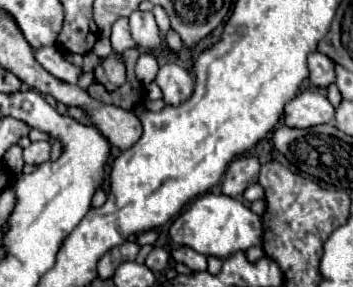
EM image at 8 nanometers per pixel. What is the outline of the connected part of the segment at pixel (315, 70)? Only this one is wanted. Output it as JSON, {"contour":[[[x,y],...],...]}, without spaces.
{"contour":[[[321,53],[309,55],[309,81],[317,87],[329,87],[335,83],[335,65]]]}

